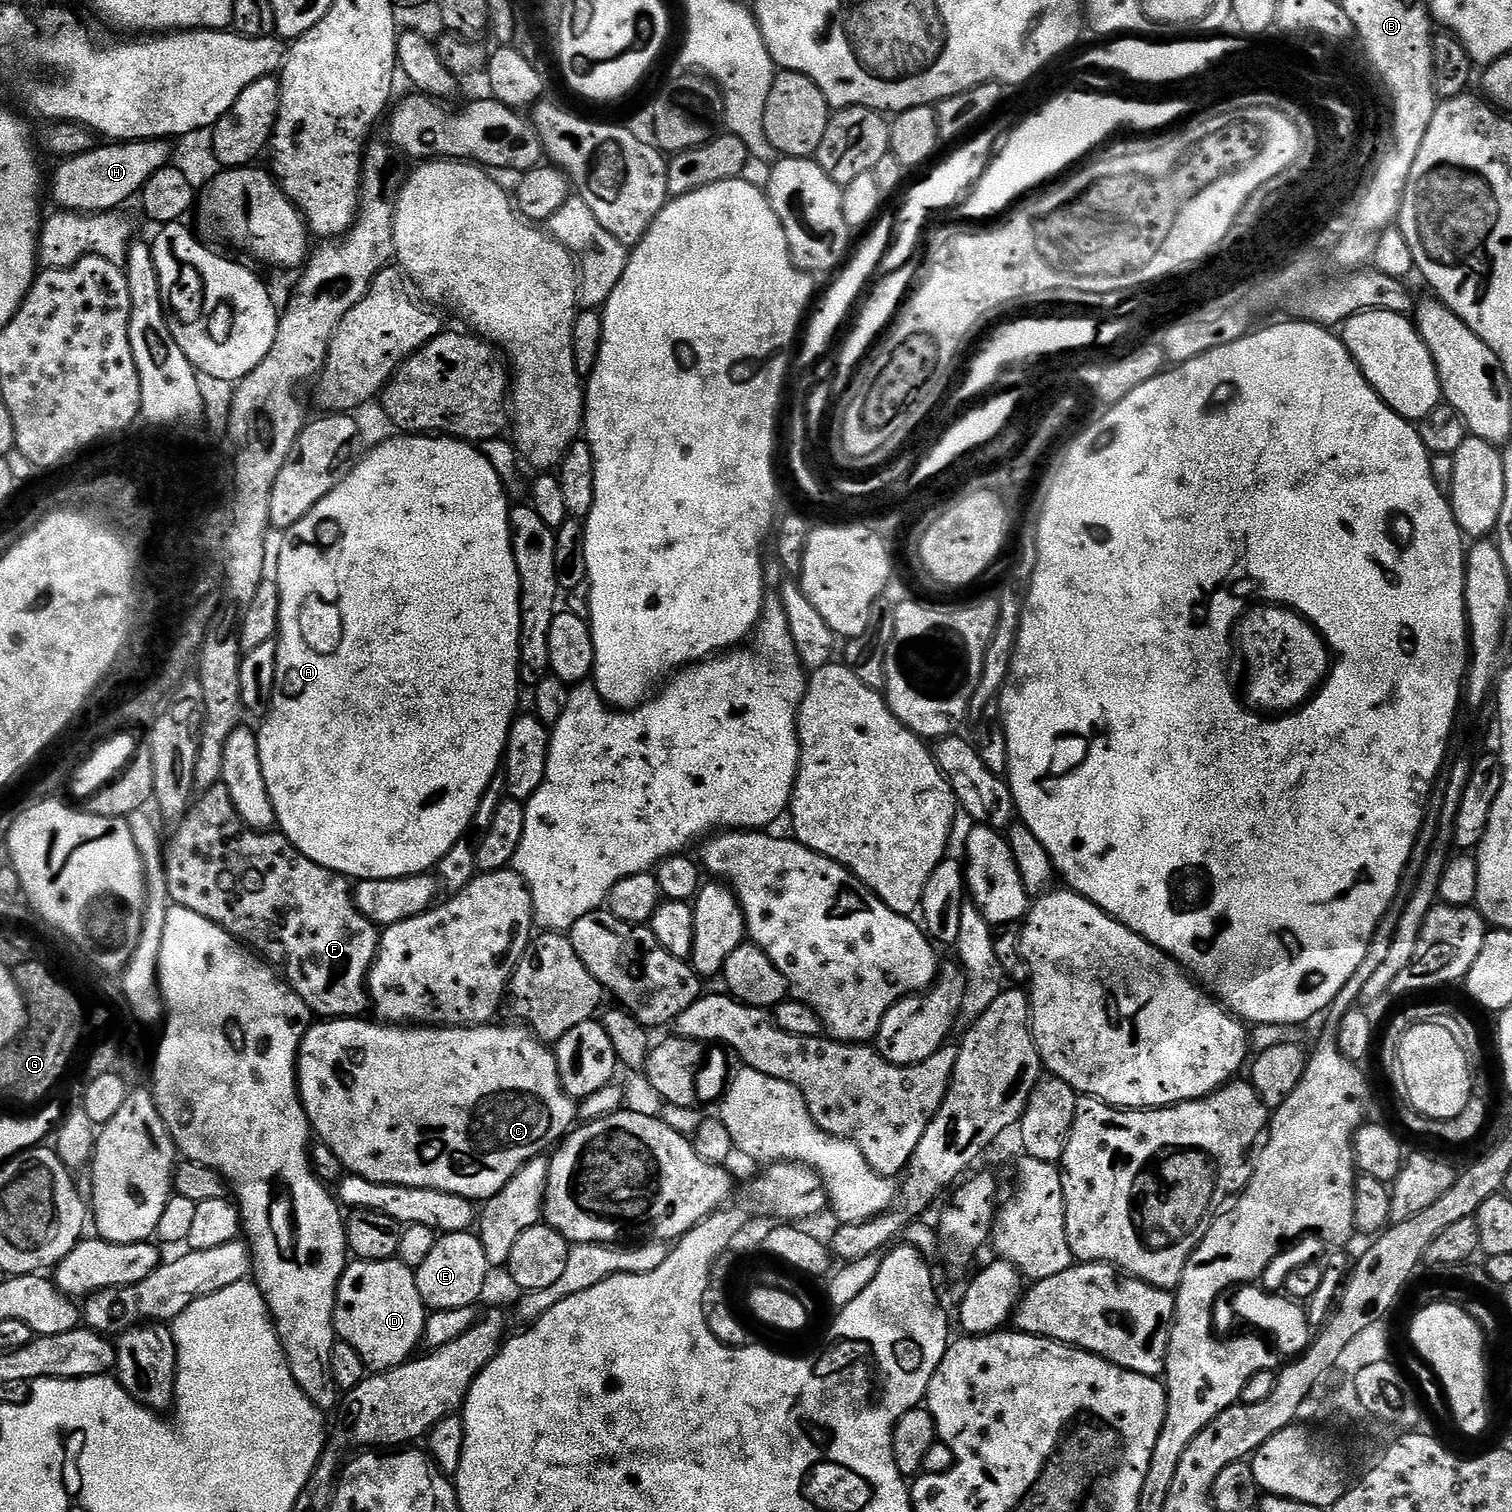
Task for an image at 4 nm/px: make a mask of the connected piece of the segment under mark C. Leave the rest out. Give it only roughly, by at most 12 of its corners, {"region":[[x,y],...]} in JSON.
{"region":[[313,1023],[351,1175],[483,1202],[573,1131],[515,1023]]}

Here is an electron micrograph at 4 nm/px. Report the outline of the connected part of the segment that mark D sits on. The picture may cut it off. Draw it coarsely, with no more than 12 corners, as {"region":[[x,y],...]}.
{"region":[[398,1258],[353,1259],[332,1325],[379,1374],[413,1359],[429,1318]]}

